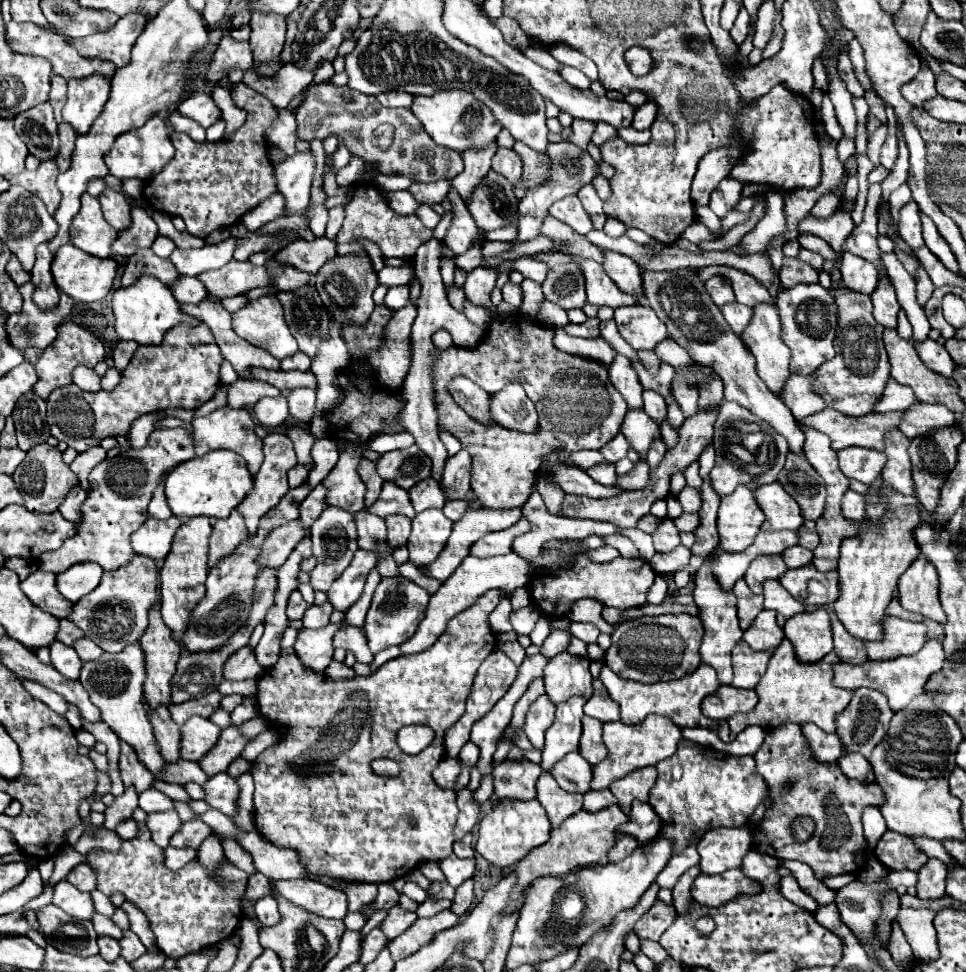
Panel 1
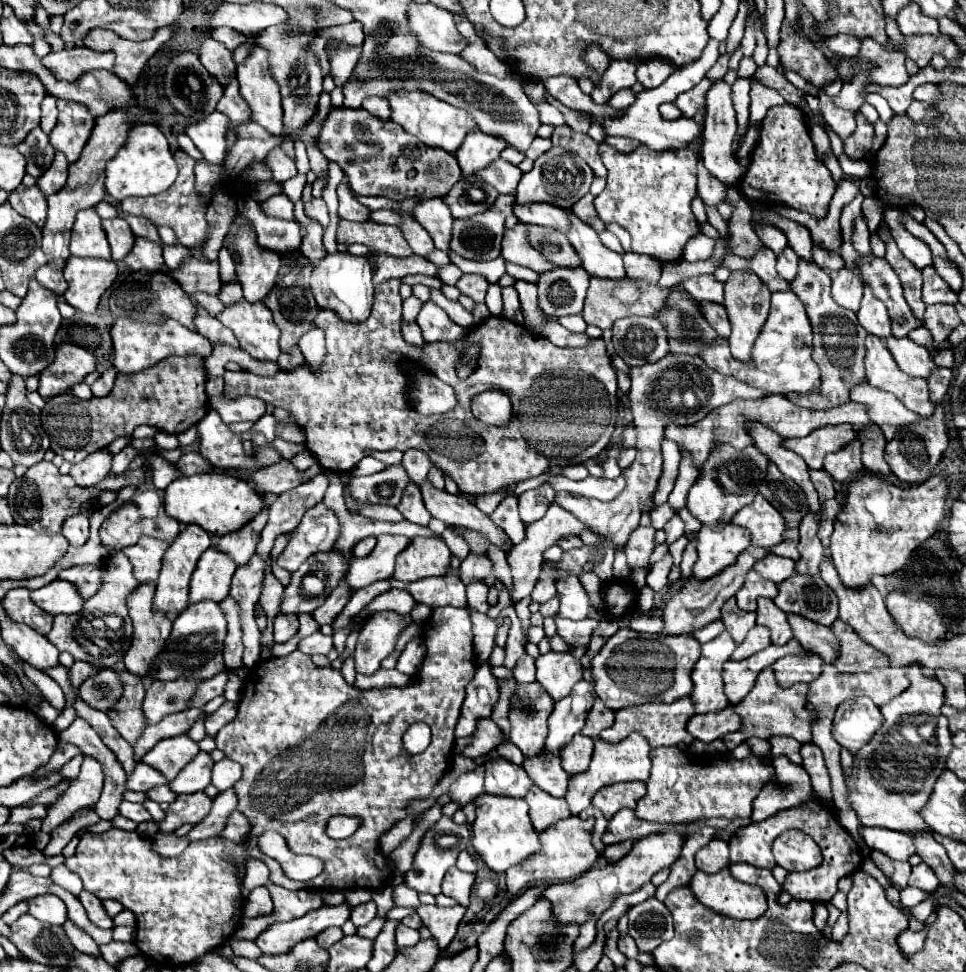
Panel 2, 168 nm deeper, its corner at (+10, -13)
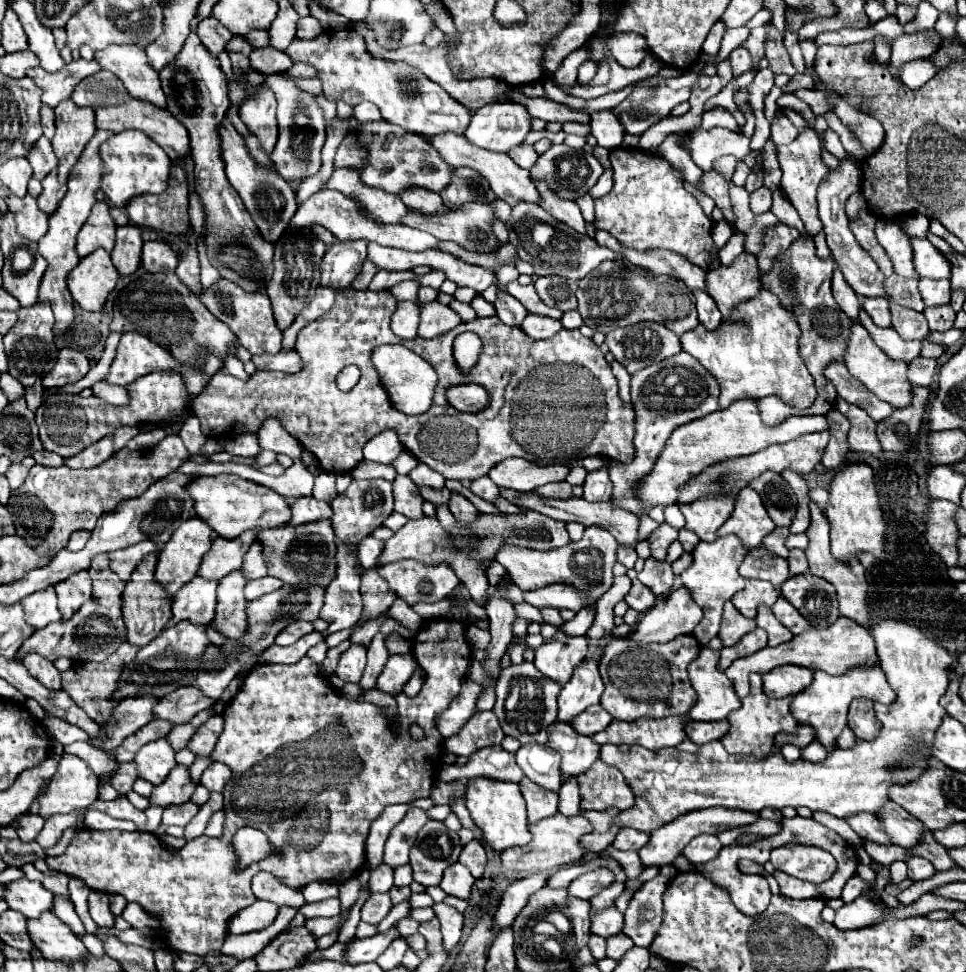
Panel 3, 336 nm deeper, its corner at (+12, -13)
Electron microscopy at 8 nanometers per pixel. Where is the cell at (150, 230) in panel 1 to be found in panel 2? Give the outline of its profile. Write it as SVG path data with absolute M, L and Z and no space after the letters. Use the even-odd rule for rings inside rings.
M136 237L132 251L122 259L122 263L130 269L130 271L138 271L138 269L146 269L146 271L158 271L164 265L162 259L162 249L160 245L144 239L144 237Z

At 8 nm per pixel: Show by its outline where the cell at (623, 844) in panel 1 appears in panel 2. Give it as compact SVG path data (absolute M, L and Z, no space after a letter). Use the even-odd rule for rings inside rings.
M622 841L622 843L618 843L618 845L606 845L604 851L600 853L600 861L602 861L602 863L616 863L616 861L622 859L630 849L632 849L632 841Z

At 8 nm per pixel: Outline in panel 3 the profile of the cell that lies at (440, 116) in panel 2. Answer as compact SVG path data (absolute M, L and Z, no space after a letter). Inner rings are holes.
M324 31L312 41L302 41L298 37L284 49L292 63L308 63L316 69L316 77L322 81L322 93L328 101L344 101L356 105L358 101L372 101L378 105L382 117L388 123L400 125L412 133L464 133L470 121L470 111L454 101L438 83L430 81L420 69L410 67L402 61L376 59L366 49L366 41L358 31Z

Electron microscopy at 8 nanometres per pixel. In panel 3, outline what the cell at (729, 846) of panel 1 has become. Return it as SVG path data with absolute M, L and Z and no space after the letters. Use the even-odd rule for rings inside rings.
M698 835L696 839L692 839L686 847L684 847L684 857L696 865L710 861L712 857L716 857L720 853L722 845L718 841L718 837L712 835Z

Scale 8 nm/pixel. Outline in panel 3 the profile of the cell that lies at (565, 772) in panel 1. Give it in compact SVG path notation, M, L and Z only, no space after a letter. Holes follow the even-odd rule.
M528 743L522 745L516 753L516 761L524 775L534 781L536 785L558 791L560 789L560 755L554 749L548 749L548 745L540 743Z

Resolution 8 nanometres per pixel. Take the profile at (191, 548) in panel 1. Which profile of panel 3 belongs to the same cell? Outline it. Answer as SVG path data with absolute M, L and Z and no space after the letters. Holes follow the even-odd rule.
M190 517L188 521L184 521L184 525L180 525L180 529L176 529L172 539L162 547L162 551L158 553L156 579L162 581L162 585L168 589L170 595L174 595L176 589L186 585L196 575L196 569L200 567L204 553L210 549L210 543L212 543L210 535L212 535L212 529L206 521L202 521L200 517Z

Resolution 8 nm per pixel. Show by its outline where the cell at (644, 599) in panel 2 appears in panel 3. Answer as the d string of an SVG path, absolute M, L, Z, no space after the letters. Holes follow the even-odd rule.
M654 557L646 559L644 569L638 573L638 579L648 585L656 595L668 593L674 585L674 573L670 569L670 563L656 561Z

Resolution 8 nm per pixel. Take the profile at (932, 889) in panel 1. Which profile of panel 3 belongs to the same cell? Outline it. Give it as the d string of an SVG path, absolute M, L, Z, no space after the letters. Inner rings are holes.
M910 857L906 861L908 865L908 879L910 881L922 881L922 879L928 879L934 875L936 869L932 869L932 863L922 859L922 857Z

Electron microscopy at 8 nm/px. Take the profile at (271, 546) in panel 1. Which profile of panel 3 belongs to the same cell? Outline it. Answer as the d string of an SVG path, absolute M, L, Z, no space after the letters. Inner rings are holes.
M240 571L228 573L218 581L218 605L212 625L226 637L244 637L246 613L244 613L244 585L246 579Z

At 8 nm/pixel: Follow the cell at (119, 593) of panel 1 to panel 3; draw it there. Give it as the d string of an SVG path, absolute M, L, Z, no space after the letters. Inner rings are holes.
M104 553L94 557L92 565L88 567L88 573L92 579L92 600L95 601L84 603L82 609L70 621L58 621L44 629L34 631L14 655L18 661L22 661L22 657L28 653L38 653L48 661L54 661L58 657L76 657L76 655L82 655L88 661L104 661L108 655L112 655L118 649L120 641L126 639L126 627L122 621L124 581L120 581L116 573L112 573L112 569L108 567L108 557Z

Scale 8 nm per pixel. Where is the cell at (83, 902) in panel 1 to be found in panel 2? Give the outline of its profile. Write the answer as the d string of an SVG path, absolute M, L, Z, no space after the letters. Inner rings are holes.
M42 895L30 899L30 915L34 915L42 923L50 925L64 925L68 921L68 909L64 901L56 895Z

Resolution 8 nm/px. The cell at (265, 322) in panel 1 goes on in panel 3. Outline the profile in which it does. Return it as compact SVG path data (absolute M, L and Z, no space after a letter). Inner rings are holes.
M218 281L210 289L202 289L200 301L204 307L222 323L226 323L238 337L238 343L246 347L252 355L260 353L278 353L282 349L282 331L276 327L276 321L272 317L272 307L270 299L264 291L254 291L248 293L240 289L240 285L232 281Z

